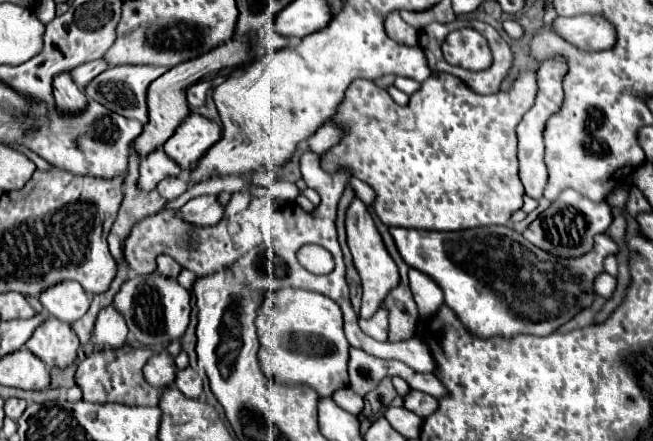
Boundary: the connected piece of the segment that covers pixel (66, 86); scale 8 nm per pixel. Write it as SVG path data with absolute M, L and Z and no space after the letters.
M69 71L59 73L53 79L53 97L61 111L81 111L81 105L87 105L85 93L73 83Z

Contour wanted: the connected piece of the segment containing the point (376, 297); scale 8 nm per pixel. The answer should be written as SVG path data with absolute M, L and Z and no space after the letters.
M355 197L347 209L345 229L347 229L347 245L351 249L353 263L361 275L362 303L359 316L369 319L381 307L381 301L385 299L385 295L399 283L399 271L397 271L395 261L389 257L389 253L383 245L383 239L373 223L373 217L371 217L367 205L359 197Z

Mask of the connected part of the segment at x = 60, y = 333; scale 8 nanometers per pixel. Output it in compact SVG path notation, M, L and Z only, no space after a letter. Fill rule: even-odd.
M47 317L25 343L47 367L67 367L77 357L79 339L67 323Z

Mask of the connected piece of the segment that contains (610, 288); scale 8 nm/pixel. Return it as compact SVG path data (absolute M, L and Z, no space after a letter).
M601 273L601 277L595 279L595 291L605 299L611 299L615 287L617 287L617 281L607 273Z

